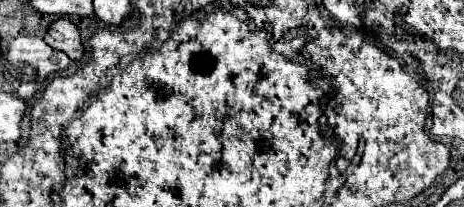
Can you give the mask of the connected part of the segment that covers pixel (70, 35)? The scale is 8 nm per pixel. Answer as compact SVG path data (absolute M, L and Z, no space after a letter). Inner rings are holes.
M56 19L46 35L44 35L44 41L52 47L52 49L58 49L58 51L64 51L70 59L82 59L84 55L84 47L82 47L82 41L80 41L80 33L78 33L78 27L70 21L70 19Z

